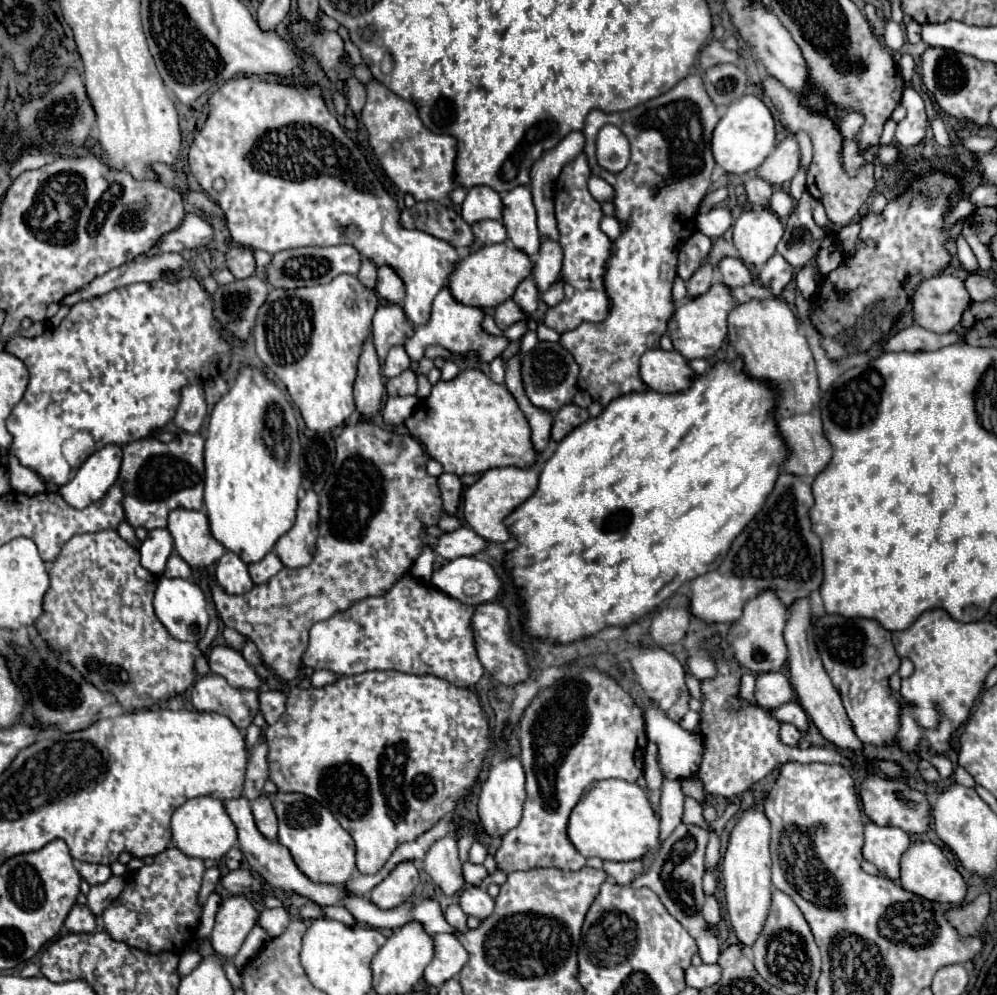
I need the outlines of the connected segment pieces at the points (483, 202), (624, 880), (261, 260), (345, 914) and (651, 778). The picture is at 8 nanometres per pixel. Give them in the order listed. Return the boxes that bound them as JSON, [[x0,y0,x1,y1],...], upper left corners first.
[[462,187,502,223],[604,861,642,885],[254,249,272,279],[320,906,357,926],[644,741,664,809]]

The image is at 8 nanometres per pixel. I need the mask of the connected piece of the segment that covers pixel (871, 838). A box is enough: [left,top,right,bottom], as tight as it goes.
[862,821,910,879]

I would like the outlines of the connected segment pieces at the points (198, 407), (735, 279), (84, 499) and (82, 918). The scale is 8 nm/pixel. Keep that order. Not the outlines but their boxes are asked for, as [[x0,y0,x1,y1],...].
[[174,385,208,433],[718,257,752,287],[60,445,122,509],[66,905,96,933]]

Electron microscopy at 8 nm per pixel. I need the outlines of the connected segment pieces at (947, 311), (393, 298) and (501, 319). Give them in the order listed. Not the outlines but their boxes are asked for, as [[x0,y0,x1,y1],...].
[[914,273,972,333],[374,267,406,305],[494,299,528,331]]

